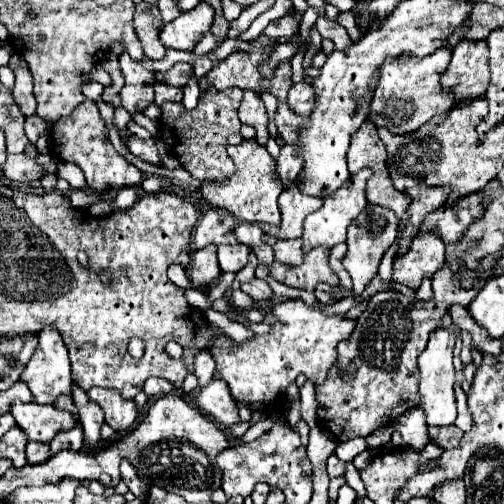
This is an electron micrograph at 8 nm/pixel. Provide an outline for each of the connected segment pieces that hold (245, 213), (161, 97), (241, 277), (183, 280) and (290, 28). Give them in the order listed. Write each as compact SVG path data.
M244 140L242 144L228 146L228 156L232 158L236 172L226 178L226 182L202 182L202 198L216 210L224 210L242 222L268 222L272 226L280 224L278 196L282 192L280 178L276 176L276 162L270 158L266 148L258 146L254 140Z
M156 82L154 92L156 92L156 98L154 98L156 106L162 106L164 102L182 102L182 88L170 88L168 84Z
M253 251L250 254L249 262L242 270L236 273L236 279L240 283L247 283L250 282L252 279L255 278L255 270L258 265L258 259Z
M172 264L172 266L168 268L168 278L170 278L176 286L180 286L180 288L192 288L190 278L186 276L186 270L184 270L180 264Z
M284 16L276 21L271 22L264 30L263 34L269 38L290 37L297 31L294 24L293 16Z

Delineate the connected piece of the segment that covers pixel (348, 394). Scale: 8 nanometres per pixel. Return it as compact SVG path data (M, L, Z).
M444 264L431 279L434 296L428 302L410 300L396 290L378 292L368 300L366 310L356 320L356 328L350 334L352 338L338 344L336 350L338 350L340 358L336 358L334 366L330 368L326 382L322 386L316 386L318 422L322 424L322 428L332 432L338 442L346 442L356 436L366 438L384 426L392 426L392 422L398 416L402 416L406 410L418 406L418 362L416 360L418 360L420 352L426 348L430 334L434 330L442 328L442 316L452 305L468 306L474 296L482 290L482 286L486 284L486 280L480 278L480 280L476 280L476 284L472 288L464 288L456 280L456 274L458 272L450 270L450 266Z

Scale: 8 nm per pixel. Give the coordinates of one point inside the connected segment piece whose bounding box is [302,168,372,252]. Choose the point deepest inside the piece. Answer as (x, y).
(327, 226)

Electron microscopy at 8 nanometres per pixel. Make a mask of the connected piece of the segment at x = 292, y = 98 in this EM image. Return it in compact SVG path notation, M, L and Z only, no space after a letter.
M302 80L292 84L288 92L288 106L292 108L294 114L306 116L306 112L310 112L310 100L314 100L314 90L310 88L308 82Z

